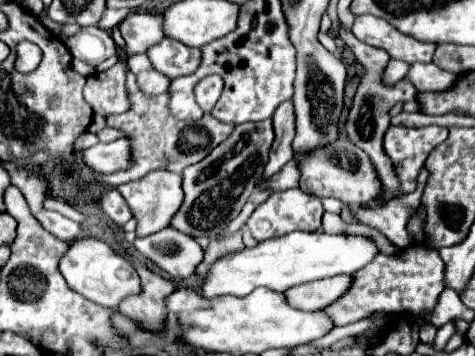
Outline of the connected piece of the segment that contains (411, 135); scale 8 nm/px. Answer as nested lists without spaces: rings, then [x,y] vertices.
[[[430,125],[430,127],[394,127],[386,131],[384,149],[394,161],[396,173],[400,177],[402,193],[412,193],[416,189],[416,179],[420,167],[424,165],[430,151],[446,141],[448,129]]]

